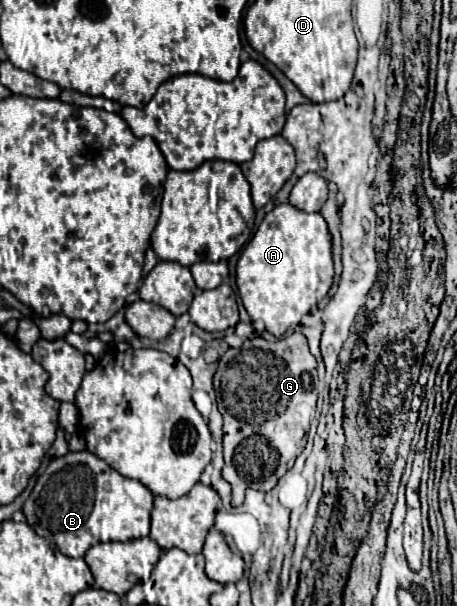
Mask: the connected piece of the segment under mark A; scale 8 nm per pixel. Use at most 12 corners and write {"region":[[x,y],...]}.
{"region":[[282,203],[236,265],[257,333],[282,337],[332,287],[320,213]]}

